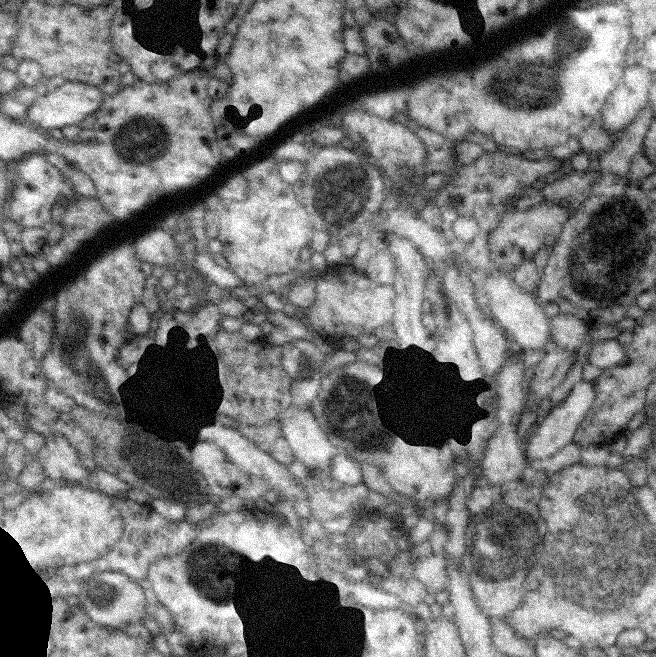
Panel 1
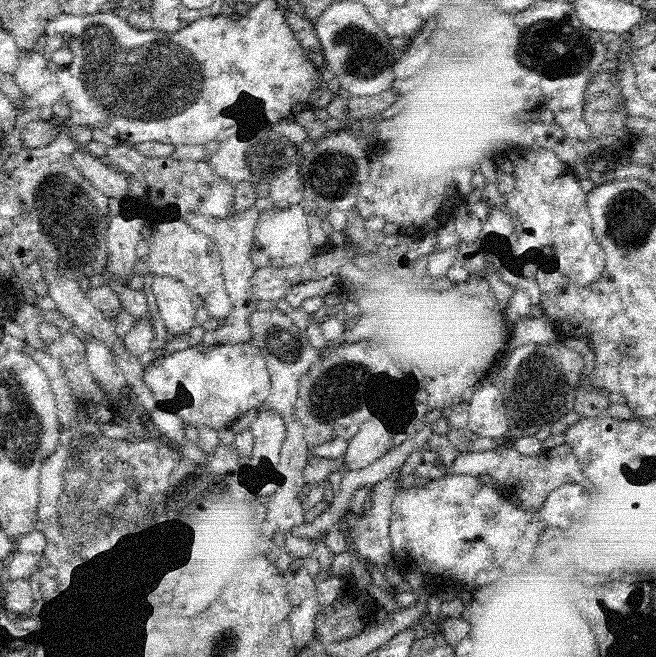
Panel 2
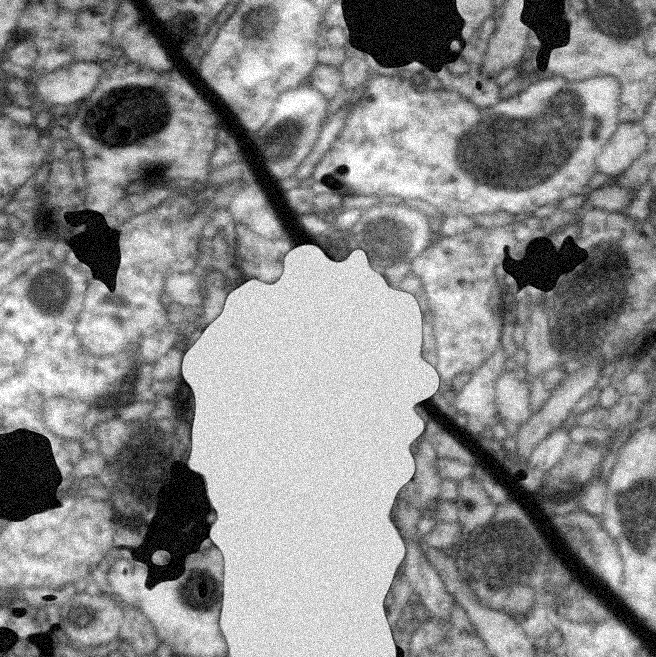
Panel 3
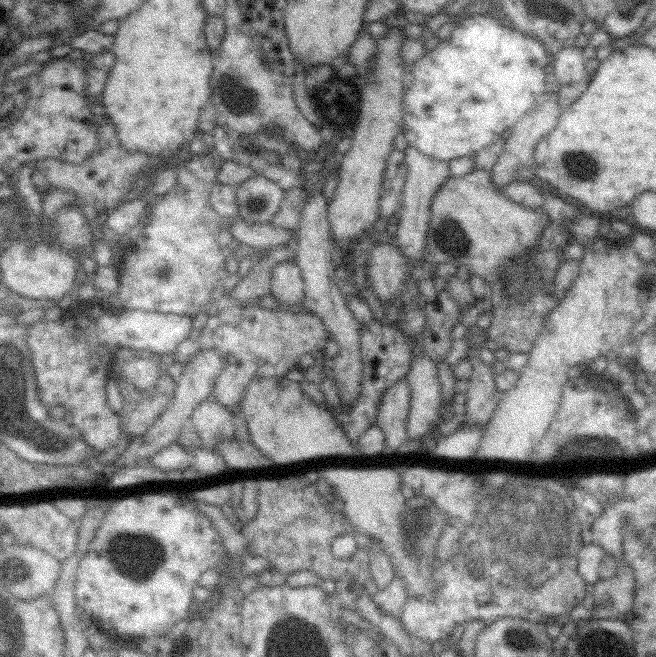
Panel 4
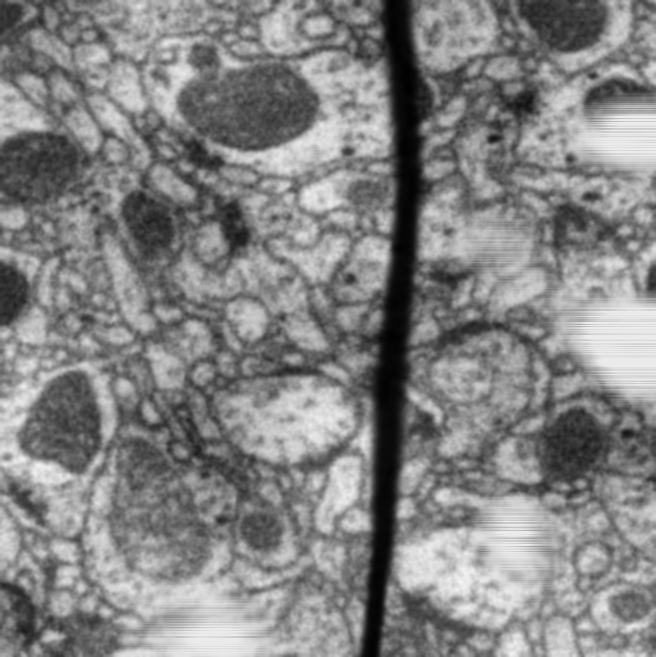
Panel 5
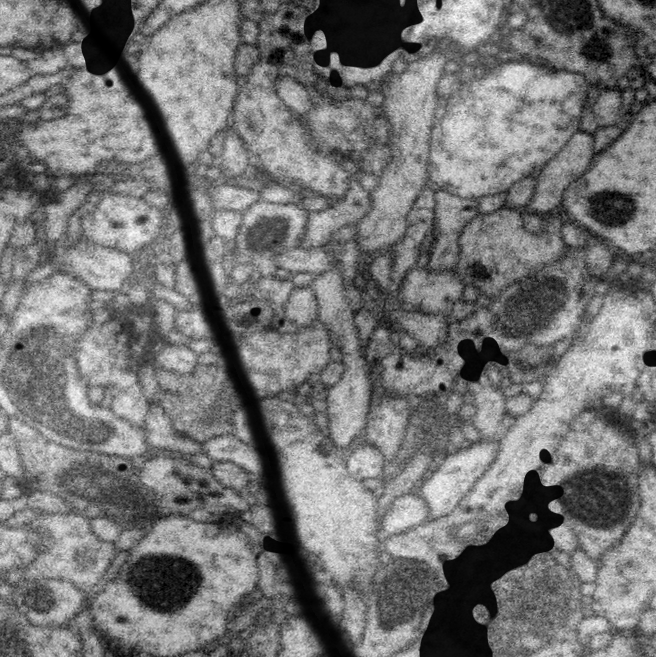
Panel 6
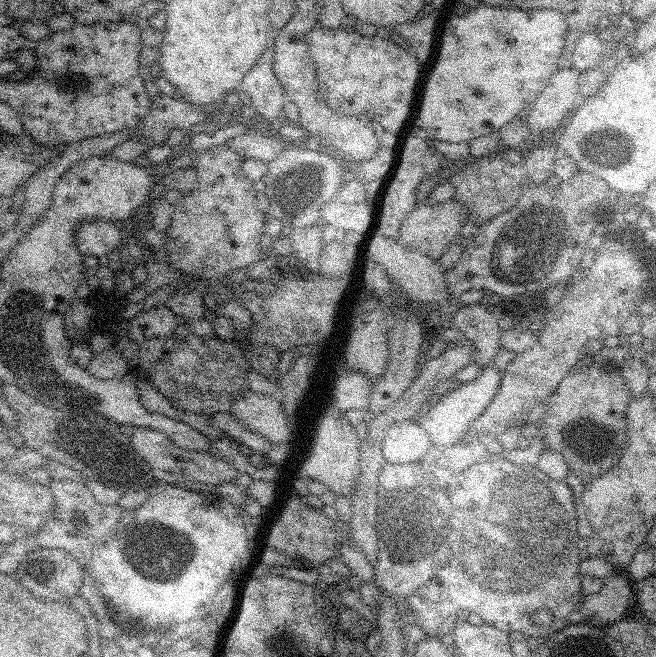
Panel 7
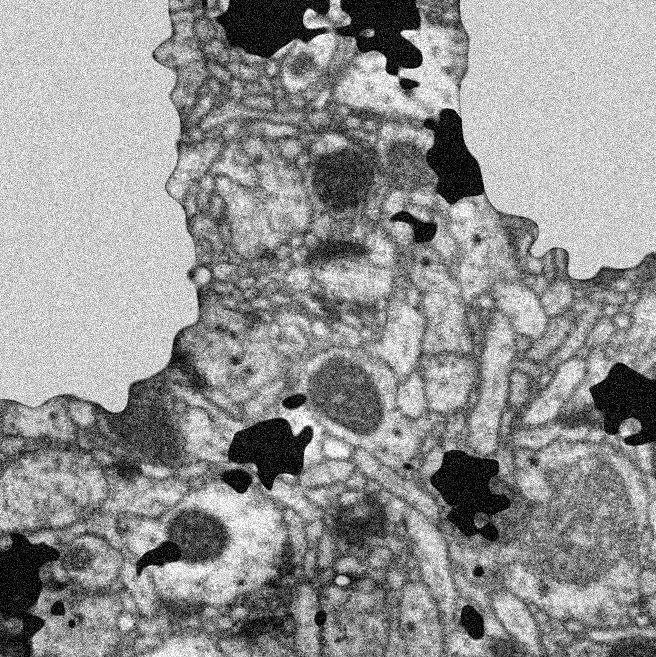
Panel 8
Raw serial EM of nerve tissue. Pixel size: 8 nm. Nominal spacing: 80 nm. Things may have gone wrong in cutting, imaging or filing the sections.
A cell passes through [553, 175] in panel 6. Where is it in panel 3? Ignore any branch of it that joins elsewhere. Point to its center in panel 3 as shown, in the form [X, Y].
[624, 148]

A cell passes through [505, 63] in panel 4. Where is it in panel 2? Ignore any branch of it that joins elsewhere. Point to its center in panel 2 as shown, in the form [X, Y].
[182, 89]

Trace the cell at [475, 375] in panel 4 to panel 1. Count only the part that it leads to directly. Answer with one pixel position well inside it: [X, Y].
[567, 332]

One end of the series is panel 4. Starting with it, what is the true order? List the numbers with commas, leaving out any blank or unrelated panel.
4, 6, 7, 1, 8, 3, 2, 5

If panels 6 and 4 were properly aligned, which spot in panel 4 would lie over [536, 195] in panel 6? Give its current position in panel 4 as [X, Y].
[509, 156]

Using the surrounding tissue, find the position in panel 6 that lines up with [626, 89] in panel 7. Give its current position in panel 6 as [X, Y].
[642, 145]

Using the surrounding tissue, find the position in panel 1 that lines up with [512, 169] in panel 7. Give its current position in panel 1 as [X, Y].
[586, 179]

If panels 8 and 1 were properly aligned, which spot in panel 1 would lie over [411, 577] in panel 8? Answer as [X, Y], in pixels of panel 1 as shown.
[437, 605]

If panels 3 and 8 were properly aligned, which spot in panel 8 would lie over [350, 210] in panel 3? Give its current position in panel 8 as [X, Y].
[373, 133]

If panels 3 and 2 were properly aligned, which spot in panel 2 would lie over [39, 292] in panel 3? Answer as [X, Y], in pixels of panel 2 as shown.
[640, 216]

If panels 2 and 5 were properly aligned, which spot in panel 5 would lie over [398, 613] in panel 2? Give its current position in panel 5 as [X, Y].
[410, 656]

